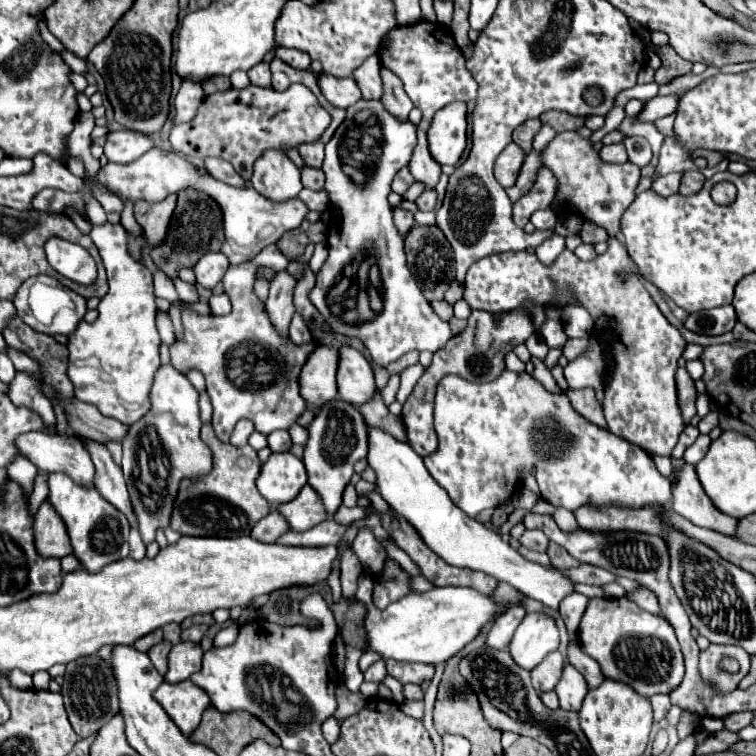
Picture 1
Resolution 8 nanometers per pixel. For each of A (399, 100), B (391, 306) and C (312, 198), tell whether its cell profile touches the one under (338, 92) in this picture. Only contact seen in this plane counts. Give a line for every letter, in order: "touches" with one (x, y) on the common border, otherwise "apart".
A: apart
B: touches (353, 104)
C: apart

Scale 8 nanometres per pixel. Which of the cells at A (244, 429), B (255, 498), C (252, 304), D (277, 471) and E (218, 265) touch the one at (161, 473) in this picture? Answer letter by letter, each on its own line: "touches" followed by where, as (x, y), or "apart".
A: apart
B: touches (192, 477)
C: touches (176, 370)
D: apart
E: apart

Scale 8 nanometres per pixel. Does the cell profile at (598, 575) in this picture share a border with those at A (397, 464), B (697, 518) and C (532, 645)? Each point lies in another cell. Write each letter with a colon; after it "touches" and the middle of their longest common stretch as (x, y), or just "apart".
A: touches (567, 576)
B: apart
C: apart

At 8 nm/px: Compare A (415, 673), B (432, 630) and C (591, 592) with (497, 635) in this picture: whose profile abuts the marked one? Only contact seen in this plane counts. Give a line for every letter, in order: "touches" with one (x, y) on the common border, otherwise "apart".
A: apart
B: touches (500, 614)
C: apart

